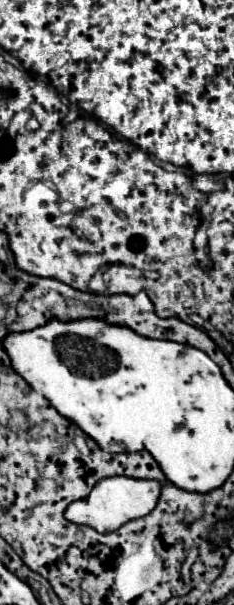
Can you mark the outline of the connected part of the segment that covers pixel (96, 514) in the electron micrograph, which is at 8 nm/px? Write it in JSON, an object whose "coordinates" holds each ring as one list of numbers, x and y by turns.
{"coordinates":[[111,477,101,481,89,497,73,501,67,509,65,509,65,517,71,523,79,523,79,525,89,525,99,533,111,533,115,529,119,529,123,523,133,521,137,517,147,515,159,499,159,491,161,485,157,481,141,481,141,479,125,479,125,477]]}

